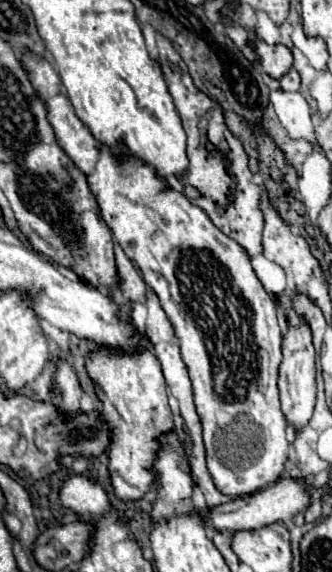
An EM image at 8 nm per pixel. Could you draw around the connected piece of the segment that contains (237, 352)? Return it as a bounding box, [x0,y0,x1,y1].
[20,55,288,497]

